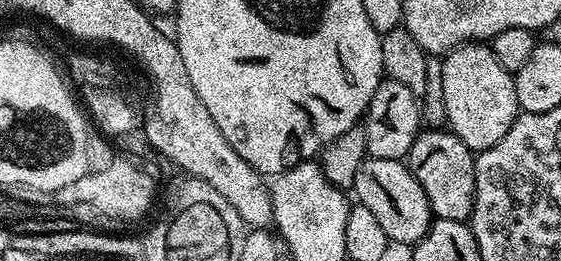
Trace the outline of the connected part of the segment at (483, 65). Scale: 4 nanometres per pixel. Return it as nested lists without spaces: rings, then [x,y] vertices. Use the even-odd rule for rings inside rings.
[[[487,42],[463,43],[445,54],[443,60],[445,117],[452,134],[474,153],[498,145],[498,141],[506,137],[506,129],[510,129],[521,114],[513,72],[502,69]]]

